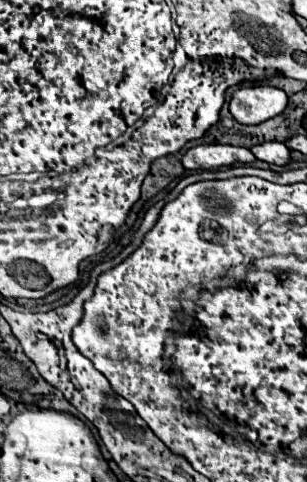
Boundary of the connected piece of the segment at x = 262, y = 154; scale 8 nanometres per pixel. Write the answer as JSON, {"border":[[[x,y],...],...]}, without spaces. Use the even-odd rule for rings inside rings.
{"border":[[[265,142],[265,144],[257,144],[251,148],[253,154],[267,162],[267,164],[277,164],[277,166],[285,166],[291,162],[291,150],[283,144],[283,142]]]}

